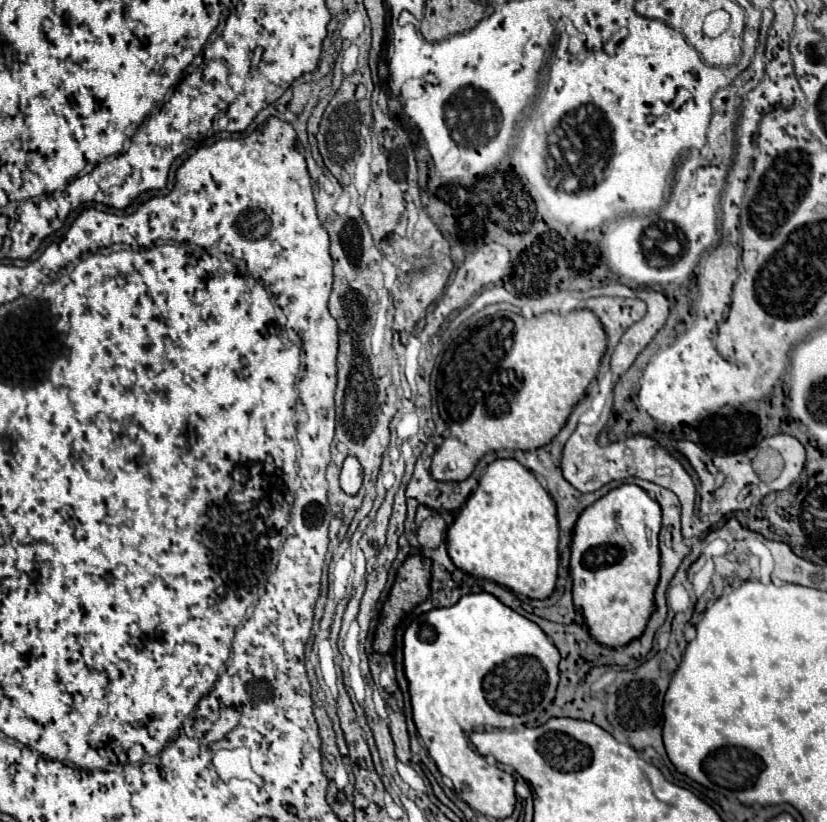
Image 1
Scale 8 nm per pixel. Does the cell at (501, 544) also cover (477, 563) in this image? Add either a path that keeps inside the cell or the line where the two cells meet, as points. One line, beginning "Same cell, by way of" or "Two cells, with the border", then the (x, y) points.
Same cell, by way of (487, 565)

